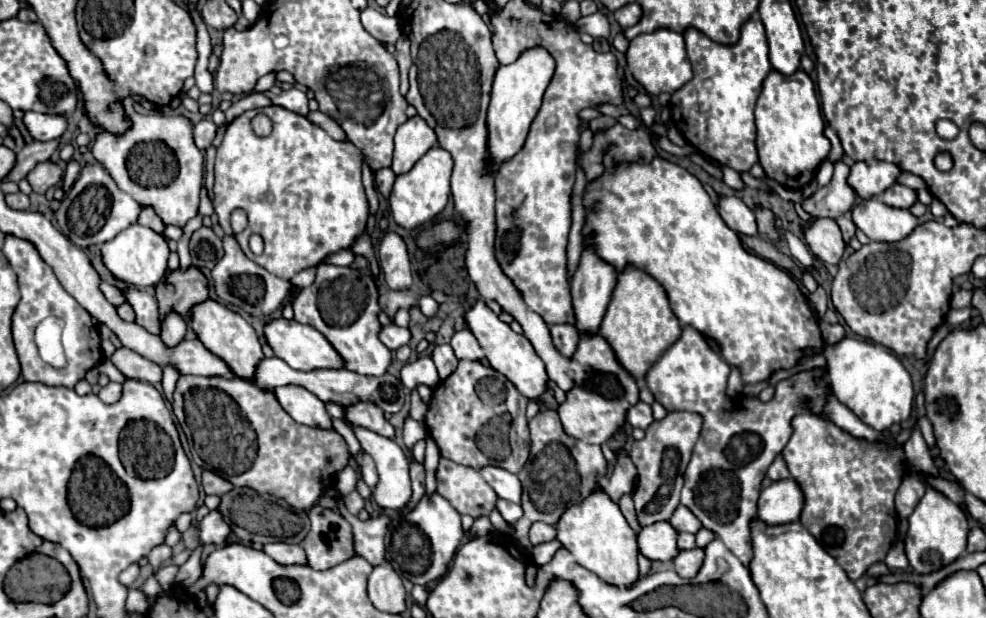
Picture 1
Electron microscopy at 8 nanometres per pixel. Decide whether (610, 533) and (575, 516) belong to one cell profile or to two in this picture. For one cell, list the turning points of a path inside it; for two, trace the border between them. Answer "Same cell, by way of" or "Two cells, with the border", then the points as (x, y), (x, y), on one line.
Same cell, by way of (592, 530)

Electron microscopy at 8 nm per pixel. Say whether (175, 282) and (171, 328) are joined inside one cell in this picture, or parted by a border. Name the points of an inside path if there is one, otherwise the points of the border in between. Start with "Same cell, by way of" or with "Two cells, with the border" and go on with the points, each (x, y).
Two cells, with the border (162, 319), (170, 311), (175, 311), (176, 313), (179, 313), (180, 315), (183, 315), (187, 318)

